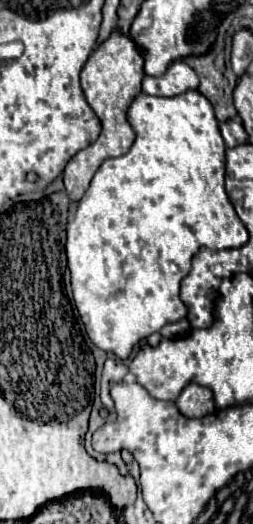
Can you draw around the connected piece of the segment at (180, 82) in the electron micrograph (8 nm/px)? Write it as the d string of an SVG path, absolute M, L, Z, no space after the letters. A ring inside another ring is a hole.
M183 61L171 63L167 73L161 77L143 79L143 93L155 97L175 97L185 91L195 91L197 87L199 87L197 73Z

